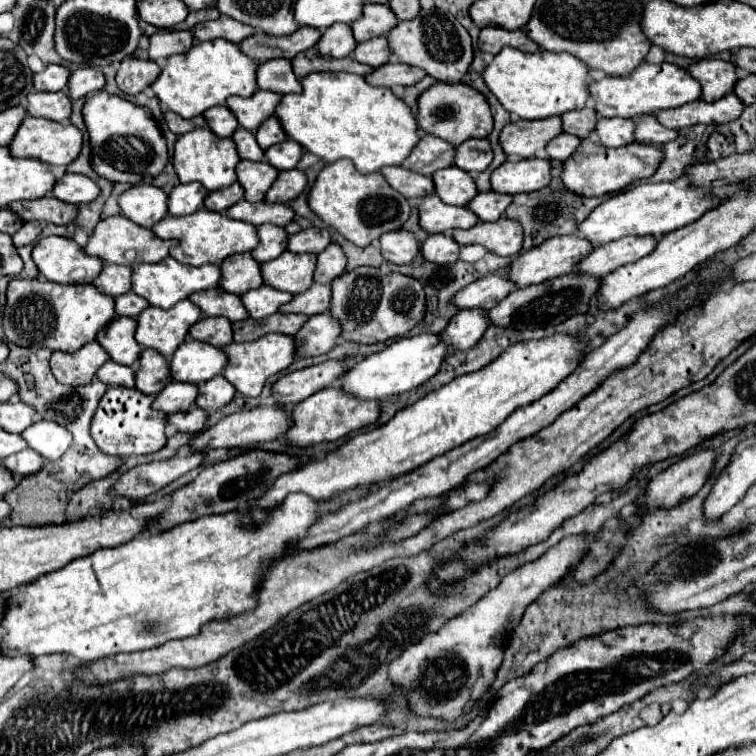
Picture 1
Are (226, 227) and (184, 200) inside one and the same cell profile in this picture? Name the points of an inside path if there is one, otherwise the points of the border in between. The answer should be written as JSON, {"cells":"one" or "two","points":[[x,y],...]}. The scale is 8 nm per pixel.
{"cells":"two","points":[[170,214],[174,216],[190,215],[191,213],[196,213],[197,211],[199,211],[199,209],[204,208]]}

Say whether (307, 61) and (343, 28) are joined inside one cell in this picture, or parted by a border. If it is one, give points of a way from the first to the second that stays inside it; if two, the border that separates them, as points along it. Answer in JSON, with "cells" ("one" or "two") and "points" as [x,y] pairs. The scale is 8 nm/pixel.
{"cells":"two","points":[[317,46],[318,50],[321,52],[321,55],[327,57],[345,58],[346,56],[352,55]]}

